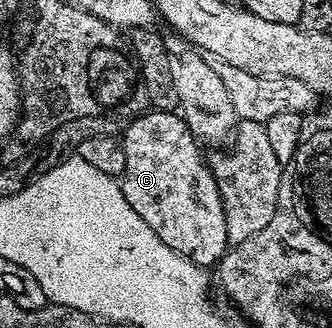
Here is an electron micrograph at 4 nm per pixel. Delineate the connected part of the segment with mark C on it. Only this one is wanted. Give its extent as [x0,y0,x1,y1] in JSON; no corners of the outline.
[120,110,230,265]

